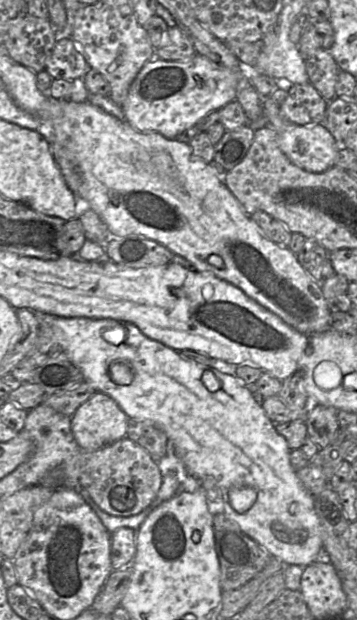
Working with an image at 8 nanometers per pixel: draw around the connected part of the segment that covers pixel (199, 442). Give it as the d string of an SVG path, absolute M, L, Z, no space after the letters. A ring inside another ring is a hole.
M40 315L40 323L50 326L61 347L60 353L66 355L82 372L85 382L96 392L108 395L129 418L152 423L165 432L185 472L197 478L201 488L217 487L222 495L226 517L236 522L245 534L272 557L280 559L285 565L300 566L308 566L321 558L323 541L314 497L304 488L291 465L291 449L286 439L276 431L275 423L266 415L262 404L235 375L222 373L211 365L188 361L179 352L146 337L131 323L113 319L62 318L51 315ZM117 326L126 329L127 337L122 344L113 345L106 342L102 334ZM117 360L130 364L132 368L133 379L128 385L118 385L110 377L110 365ZM240 486L252 487L257 492L255 503L244 513L235 511L229 500L229 490Z

